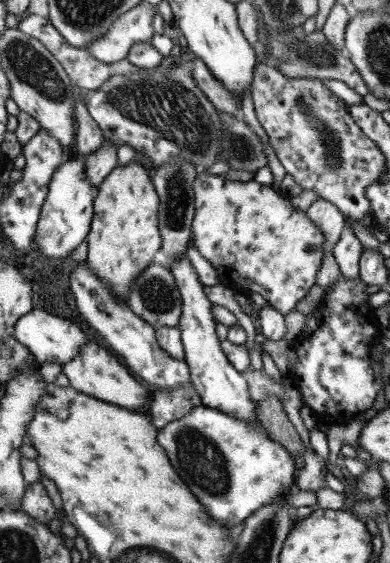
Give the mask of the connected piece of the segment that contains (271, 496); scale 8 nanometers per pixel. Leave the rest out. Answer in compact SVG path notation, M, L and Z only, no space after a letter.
M198 405L182 418L159 429L158 437L173 465L177 465L183 481L209 509L209 515L228 528L245 522L262 507L271 505L280 493L295 484L298 464L293 460L292 453L282 443L275 441L263 424L252 424L220 409Z

